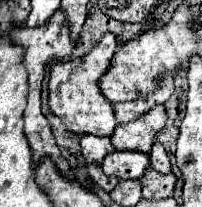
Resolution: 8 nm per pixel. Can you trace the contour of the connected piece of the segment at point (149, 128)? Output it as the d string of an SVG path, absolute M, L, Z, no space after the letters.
M154 106L148 114L132 122L116 124L110 140L118 150L140 150L148 154L150 146L156 140L156 134L164 128L164 124L166 124L164 106Z

